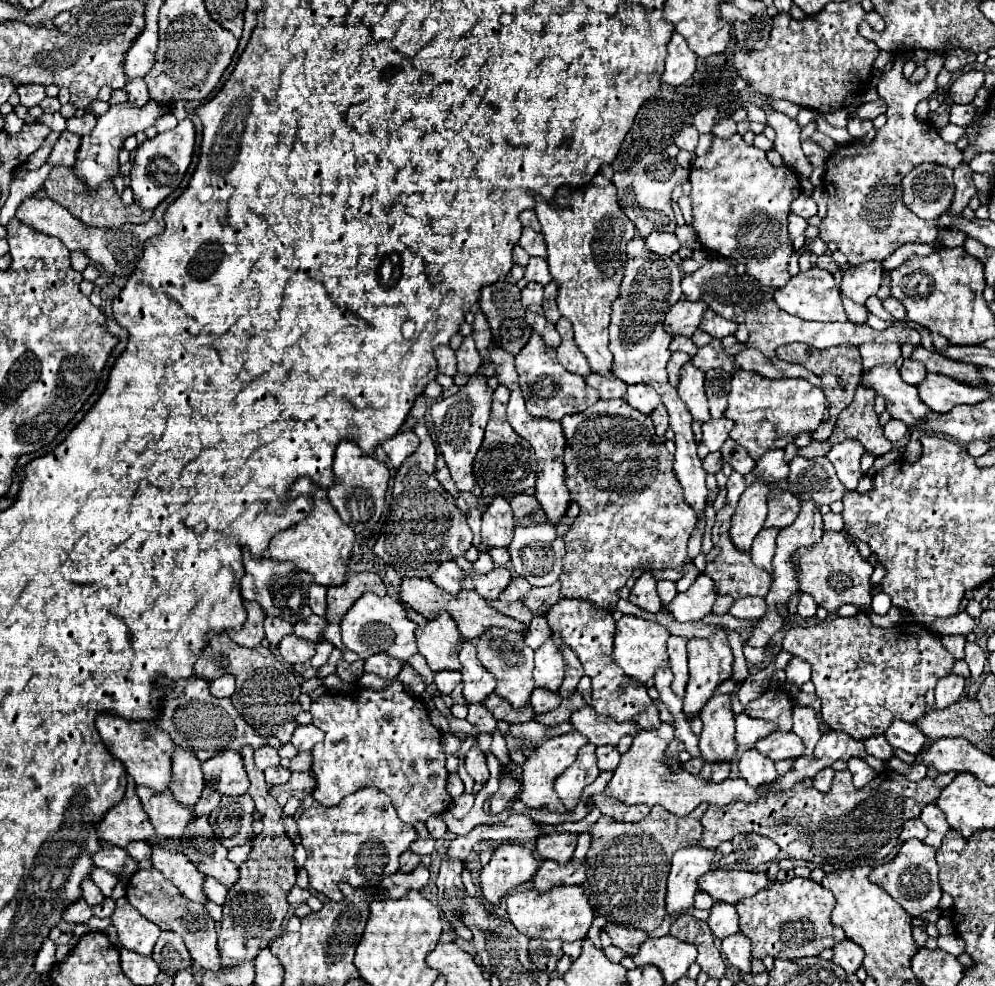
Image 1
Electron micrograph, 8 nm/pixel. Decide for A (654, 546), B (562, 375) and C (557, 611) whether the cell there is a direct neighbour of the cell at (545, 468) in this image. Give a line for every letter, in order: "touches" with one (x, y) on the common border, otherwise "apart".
A: touches (563, 460)
B: touches (523, 397)
C: apart

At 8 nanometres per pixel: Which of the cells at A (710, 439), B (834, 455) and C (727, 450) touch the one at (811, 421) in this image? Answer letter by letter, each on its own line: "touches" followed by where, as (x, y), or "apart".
A: touches (733, 424)
B: apart
C: touches (744, 448)

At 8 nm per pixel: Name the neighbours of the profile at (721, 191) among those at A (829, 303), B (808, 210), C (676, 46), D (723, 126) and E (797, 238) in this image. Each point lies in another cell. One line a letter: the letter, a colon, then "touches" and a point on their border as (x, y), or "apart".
A: touches (784, 285)
B: touches (792, 201)
C: apart
D: touches (723, 138)
E: touches (788, 234)

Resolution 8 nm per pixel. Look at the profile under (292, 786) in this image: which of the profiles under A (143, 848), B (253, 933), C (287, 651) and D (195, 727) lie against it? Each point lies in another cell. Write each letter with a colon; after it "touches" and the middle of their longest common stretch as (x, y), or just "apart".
A: apart
B: touches (274, 798)
C: apart
D: apart

